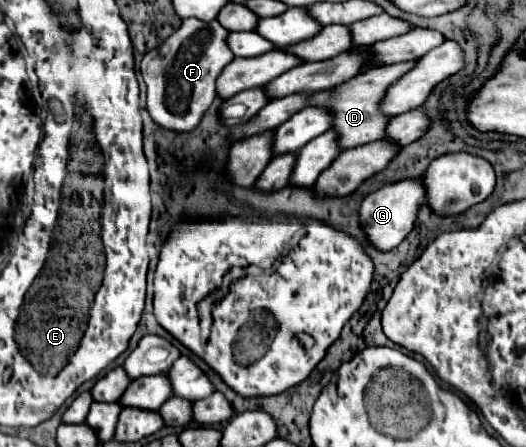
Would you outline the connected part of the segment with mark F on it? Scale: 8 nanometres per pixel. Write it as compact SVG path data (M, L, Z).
M188 18L156 50L150 50L142 58L140 72L148 86L148 114L160 128L178 134L198 128L204 112L216 98L214 82L218 74L234 60L226 44L226 36L228 30L224 30L216 20L202 22Z

